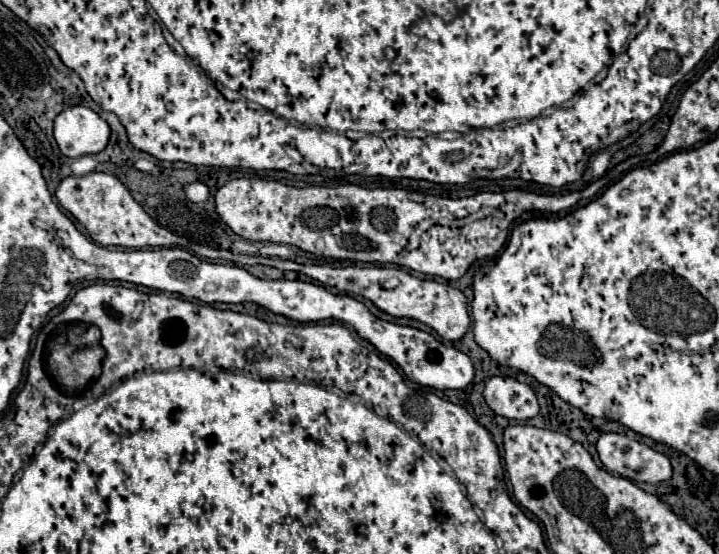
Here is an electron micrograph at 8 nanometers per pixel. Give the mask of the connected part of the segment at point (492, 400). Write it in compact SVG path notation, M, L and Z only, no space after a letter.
M493 376L487 380L485 390L483 390L487 406L505 418L513 420L529 420L539 414L539 402L535 392L509 376Z

